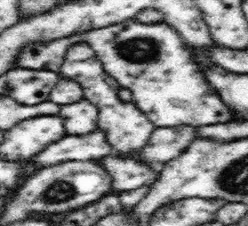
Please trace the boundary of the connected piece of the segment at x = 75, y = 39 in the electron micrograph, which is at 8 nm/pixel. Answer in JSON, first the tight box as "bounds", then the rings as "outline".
{"bounds":[16,19,232,127],"outline":[[[130,19],[106,29],[76,33],[72,37],[54,39],[48,43],[30,43],[20,49],[16,67],[46,69],[58,73],[68,47],[76,43],[88,43],[96,51],[104,65],[104,71],[122,88],[132,92],[134,106],[138,107],[156,127],[214,125],[232,119],[228,109],[224,109],[224,103],[220,101],[218,93],[212,89],[212,84],[193,60],[189,45],[186,45],[182,36],[164,21],[146,24]]]}

